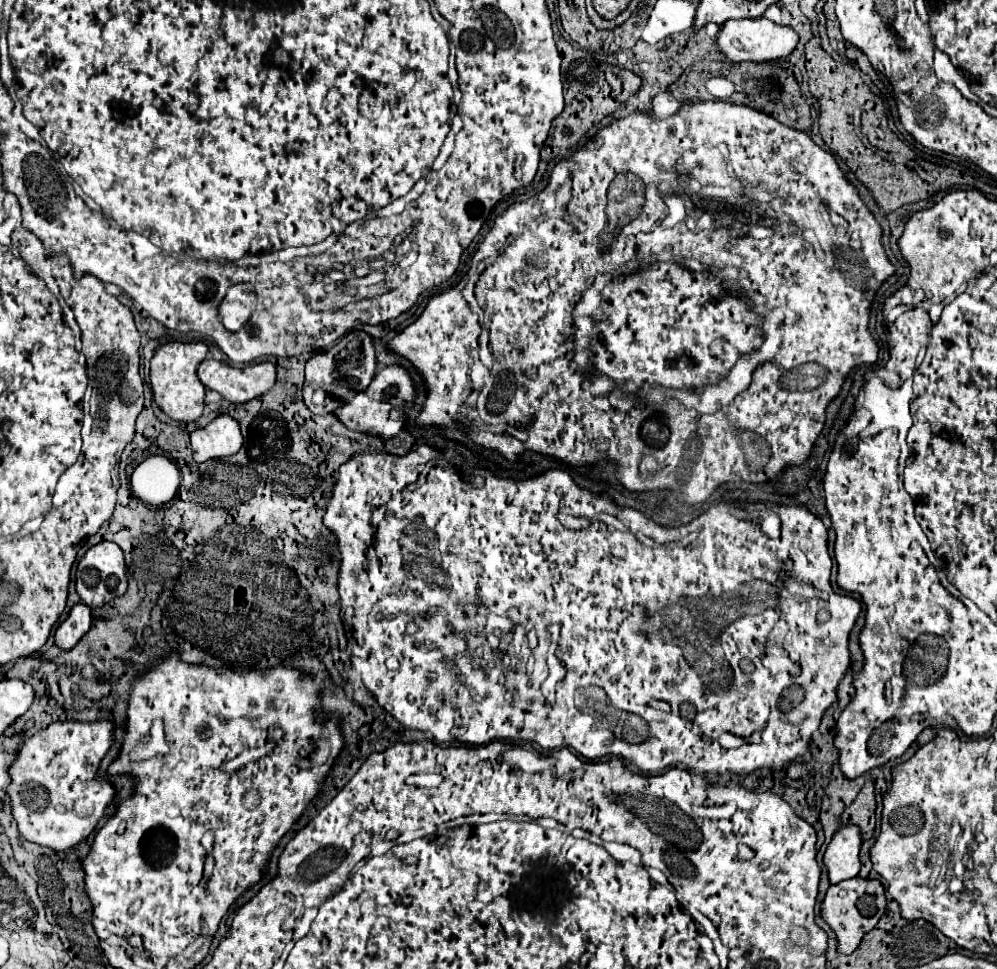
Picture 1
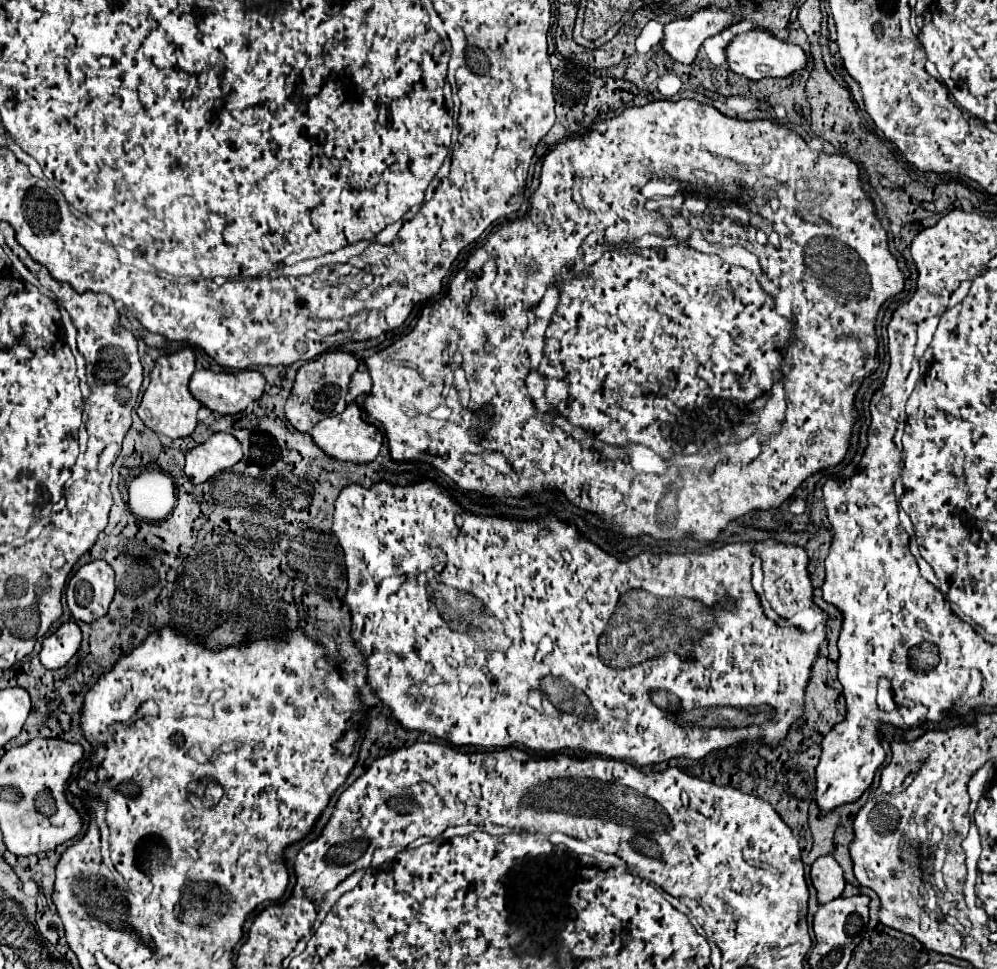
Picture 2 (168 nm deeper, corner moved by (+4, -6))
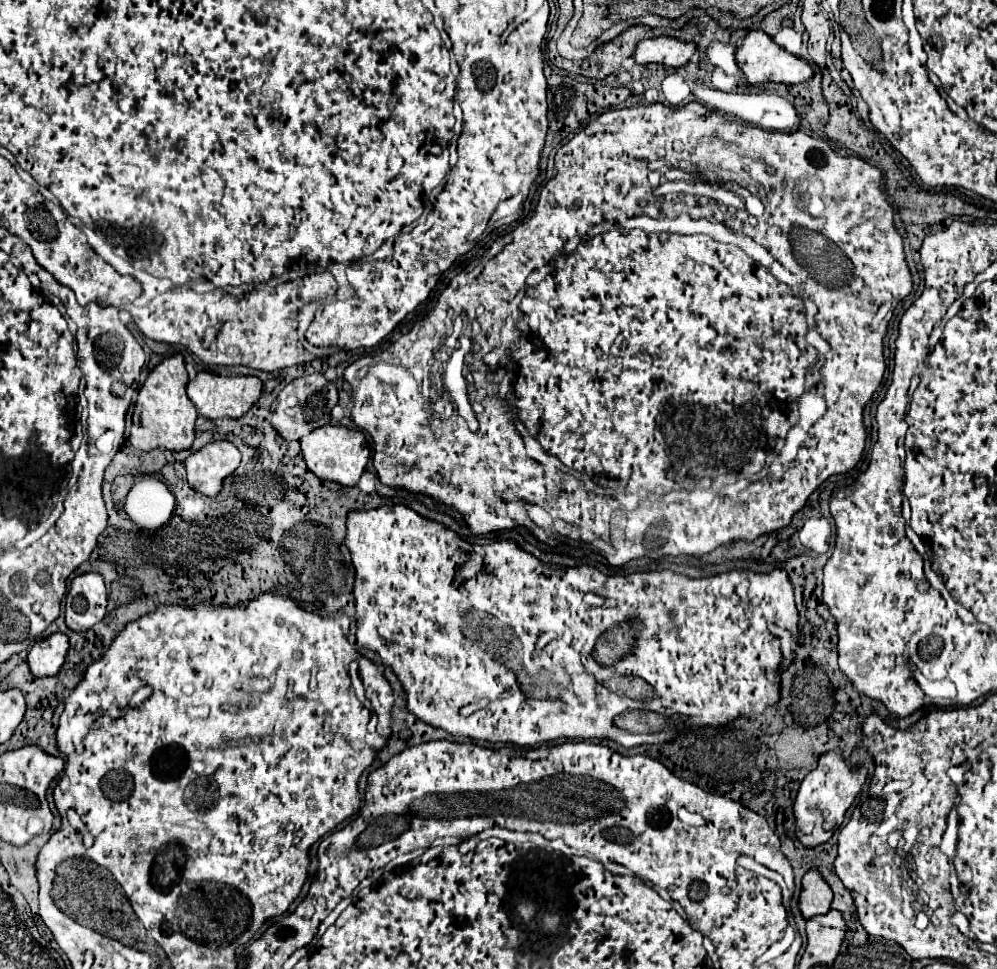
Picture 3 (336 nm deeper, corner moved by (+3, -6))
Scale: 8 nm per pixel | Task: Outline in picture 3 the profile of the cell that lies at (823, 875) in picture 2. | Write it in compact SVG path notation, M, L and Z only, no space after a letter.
M810 870L808 874L804 874L802 892L800 892L798 902L800 902L798 908L800 908L800 914L804 916L804 920L826 914L830 910L832 890L820 878L820 874L816 874L816 870Z

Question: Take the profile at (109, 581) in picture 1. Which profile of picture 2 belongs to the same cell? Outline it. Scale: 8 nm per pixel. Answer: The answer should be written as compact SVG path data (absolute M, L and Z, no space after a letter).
M105 560L83 564L67 584L67 606L77 622L93 622L107 614L115 594L115 572Z

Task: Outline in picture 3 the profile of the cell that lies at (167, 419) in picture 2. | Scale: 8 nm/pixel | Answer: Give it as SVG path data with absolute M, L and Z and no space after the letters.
M174 354L164 358L146 378L146 382L138 390L134 414L132 414L132 430L130 430L130 444L142 452L164 448L172 452L188 450L194 442L194 422L198 418L196 406L186 396L188 372L184 368L182 354Z

